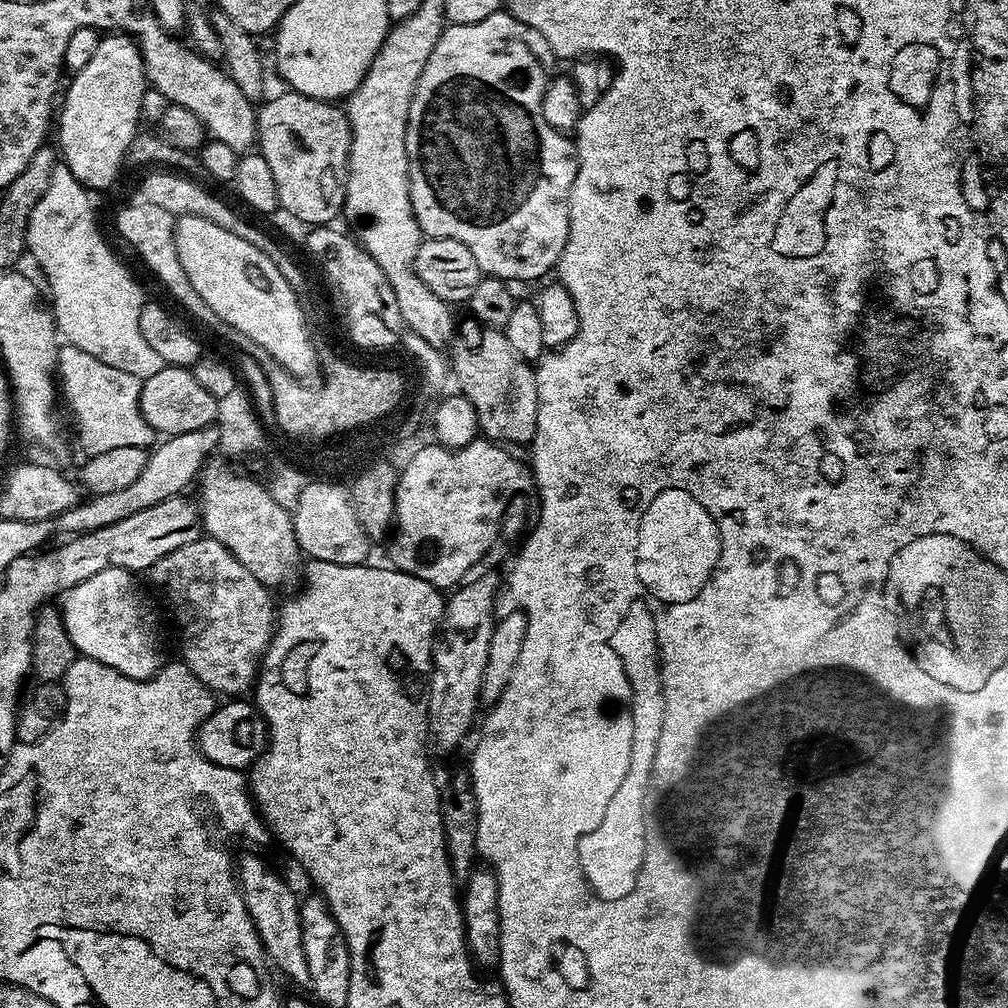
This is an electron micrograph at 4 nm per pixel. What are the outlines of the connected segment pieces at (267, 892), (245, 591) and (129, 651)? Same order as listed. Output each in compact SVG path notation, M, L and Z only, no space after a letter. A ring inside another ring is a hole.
M248 852L238 860L238 883L240 892L244 895L244 905L252 919L252 925L260 935L260 941L264 947L265 957L270 961L271 967L277 973L281 972L288 980L296 984L307 986L310 982L310 966L306 966L306 950L302 946L302 922L300 921L300 900L292 893L292 888L263 860L260 856Z
M197 538L184 544L178 550L174 550L170 554L166 554L158 562L154 562L146 570L146 577L156 588L164 591L164 596L168 599L168 608L172 611L172 620L176 623L176 632L180 635L180 656L182 663L191 670L197 678L204 683L213 693L221 694L225 692L225 697L236 698L253 687L254 681L259 673L261 663L264 659L264 652L268 648L268 644L272 641L272 634L276 630L276 621L278 619L278 608L274 603L272 605L273 593L262 582L258 582L258 578L254 578L254 574L250 574L250 570L246 570L246 566L242 566L242 562L238 562L238 558L234 558L232 551L211 538Z
M107 568L63 593L64 629L77 653L135 680L149 680L162 667L160 624L135 575L127 568Z

